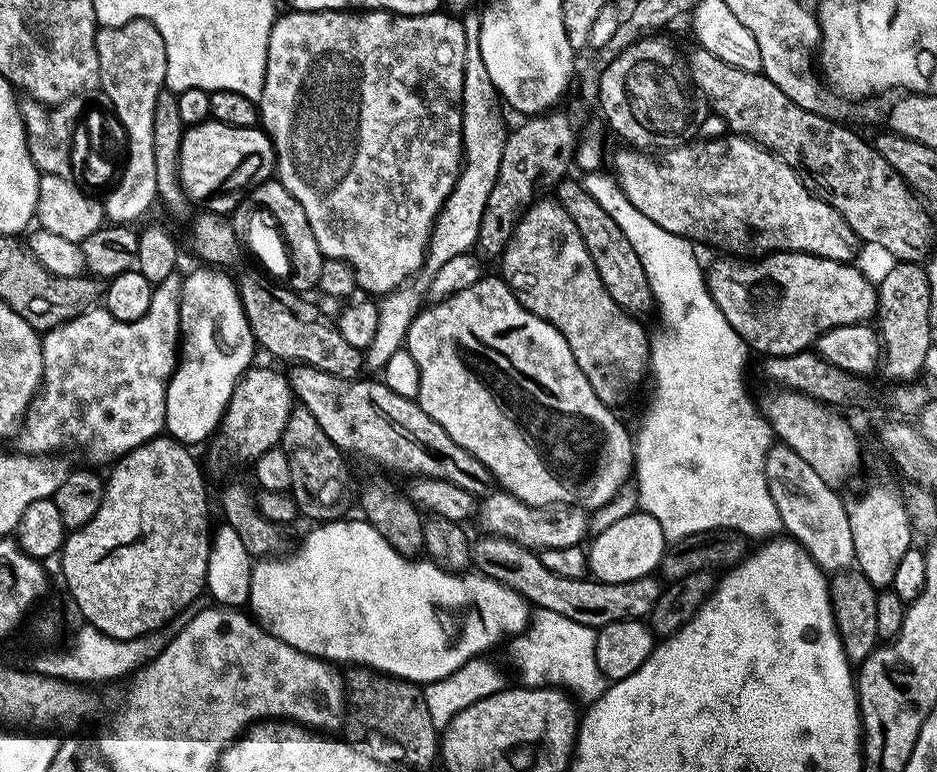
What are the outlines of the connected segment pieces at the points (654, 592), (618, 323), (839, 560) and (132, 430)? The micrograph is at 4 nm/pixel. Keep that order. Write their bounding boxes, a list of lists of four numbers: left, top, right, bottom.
[[474,535,662,630],[499,198,650,410],[764,442,856,570],[22,274,182,465]]

